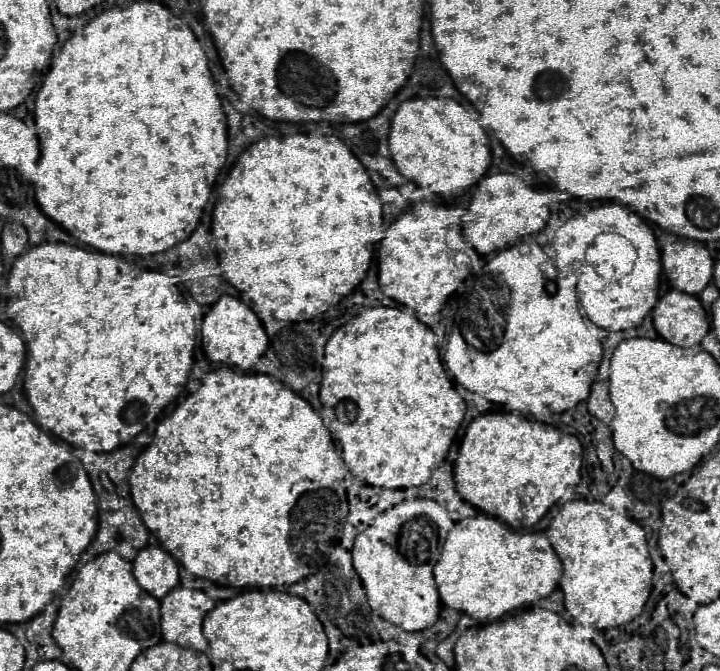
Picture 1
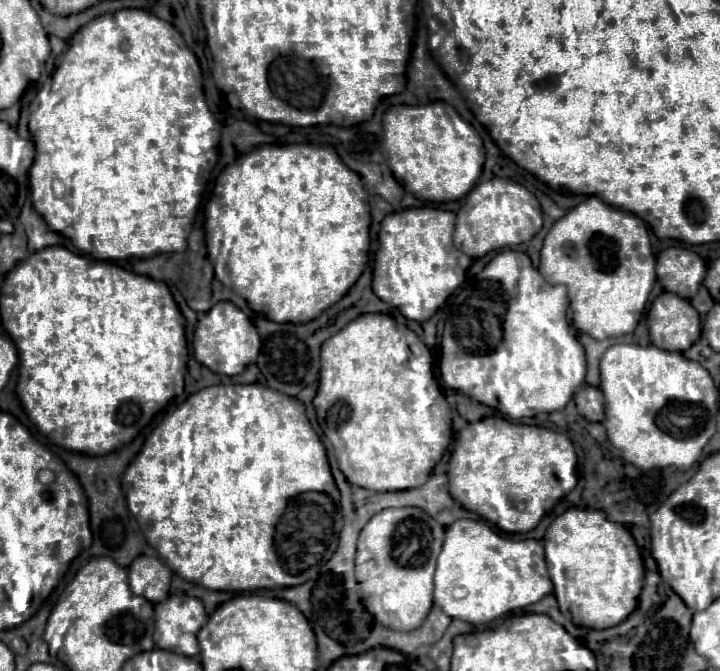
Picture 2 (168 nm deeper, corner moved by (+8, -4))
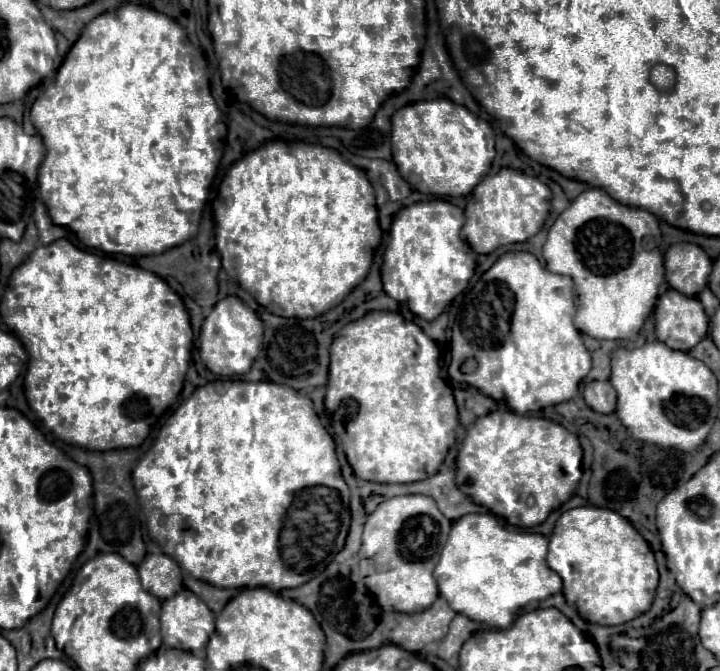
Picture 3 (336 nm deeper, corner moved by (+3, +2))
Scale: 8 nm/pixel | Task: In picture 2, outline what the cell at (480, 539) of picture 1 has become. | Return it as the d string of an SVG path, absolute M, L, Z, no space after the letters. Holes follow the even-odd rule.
M459 519L446 528L434 586L434 604L450 618L474 626L488 624L512 610L524 609L552 592L542 542L504 538L482 519Z

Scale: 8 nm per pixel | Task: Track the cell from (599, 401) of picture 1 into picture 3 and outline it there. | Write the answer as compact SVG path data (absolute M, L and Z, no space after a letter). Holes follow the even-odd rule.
M593 380L585 384L583 398L589 408L593 408L599 414L613 414L615 412L615 388L611 388L609 382Z

